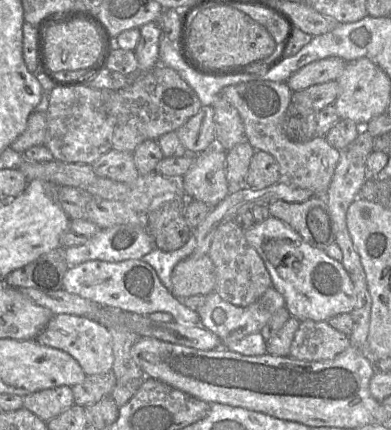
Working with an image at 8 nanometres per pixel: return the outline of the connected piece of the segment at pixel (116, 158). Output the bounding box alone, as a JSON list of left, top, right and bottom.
[91,150,139,183]

